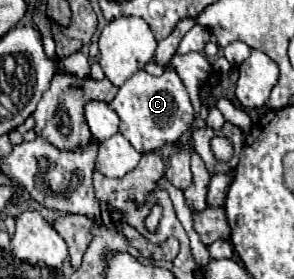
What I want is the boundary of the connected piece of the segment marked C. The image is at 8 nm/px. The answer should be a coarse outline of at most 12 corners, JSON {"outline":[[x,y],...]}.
{"outline":[[172,67],[140,69],[110,107],[138,153],[176,143],[194,123]]}

